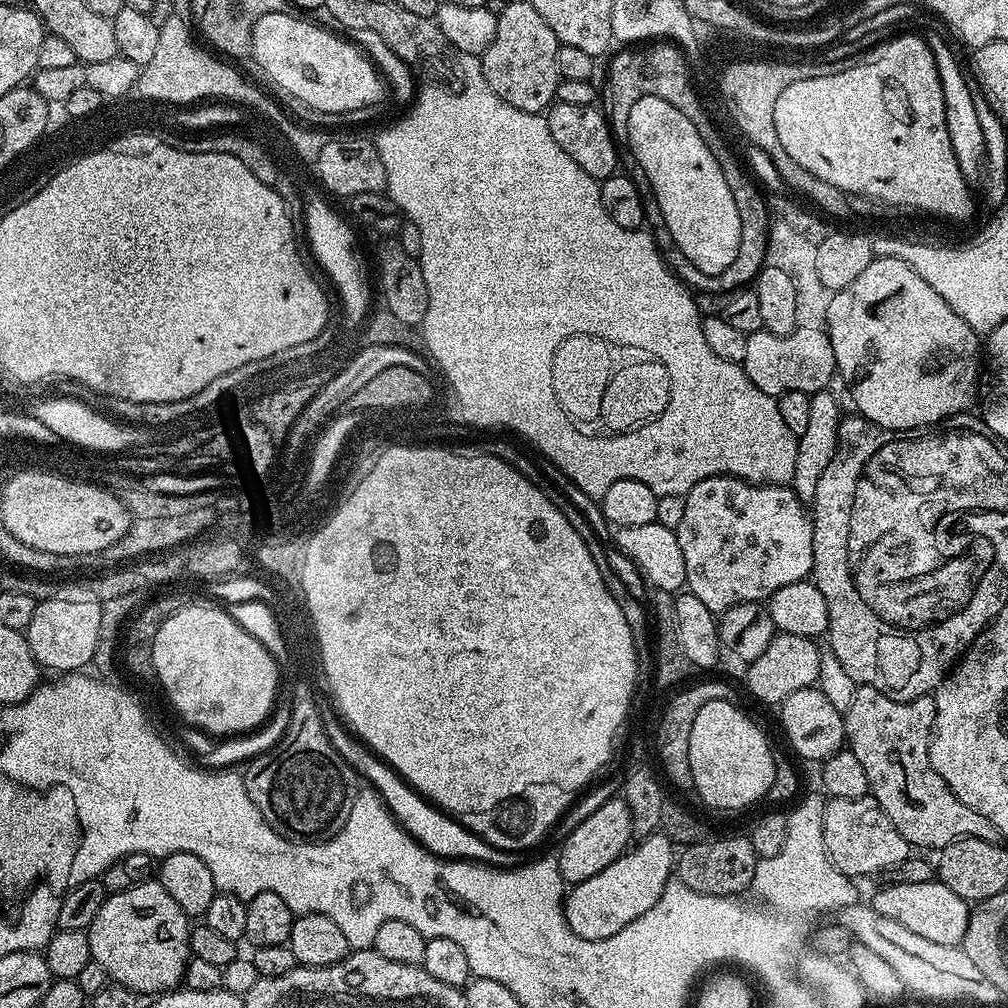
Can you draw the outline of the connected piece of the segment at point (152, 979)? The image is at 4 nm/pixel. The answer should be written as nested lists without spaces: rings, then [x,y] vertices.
[[[155,879],[130,890],[111,893],[86,931],[90,954],[106,970],[109,981],[153,994],[181,987],[192,956],[190,917]]]

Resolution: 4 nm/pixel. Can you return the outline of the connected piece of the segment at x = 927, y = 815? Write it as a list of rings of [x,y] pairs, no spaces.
[[[865,684],[859,685],[854,694],[848,712],[843,713],[847,747],[862,762],[862,770],[866,770],[868,790],[872,799],[877,800],[886,810],[890,822],[908,840],[909,845],[920,848],[933,848],[939,850],[950,842],[970,838],[982,838],[995,841],[998,833],[993,828],[990,818],[982,818],[978,810],[970,810],[966,802],[962,802],[946,786],[946,782],[934,770],[928,757],[928,742],[930,729],[936,721],[936,701],[931,695],[920,696],[917,700],[892,700],[886,693]]]

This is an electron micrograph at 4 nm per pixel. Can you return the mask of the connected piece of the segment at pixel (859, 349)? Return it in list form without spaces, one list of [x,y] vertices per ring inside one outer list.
[[[881,256],[873,258],[870,266],[866,266],[866,270],[862,270],[862,274],[858,274],[858,278],[850,282],[850,286],[846,286],[841,292],[834,292],[833,301],[830,302],[826,331],[834,346],[837,373],[841,377],[844,375],[848,379],[849,386],[852,387],[852,400],[856,403],[855,411],[866,417],[871,424],[877,424],[895,432],[905,432],[911,428],[926,428],[961,415],[967,409],[964,407],[971,402],[972,395],[976,392],[976,379],[982,376],[981,337],[973,328],[966,326],[966,322],[962,322],[962,318],[958,318],[958,314],[954,314],[950,306],[946,306],[946,301],[930,287],[930,282],[922,282],[922,278],[914,274],[914,270],[906,266],[906,262],[898,262],[898,258],[882,258]]]

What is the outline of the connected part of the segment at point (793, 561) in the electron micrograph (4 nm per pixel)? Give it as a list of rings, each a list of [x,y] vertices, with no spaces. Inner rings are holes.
[[[711,476],[698,482],[684,496],[686,511],[678,522],[676,537],[686,561],[687,591],[694,593],[717,614],[735,604],[767,601],[774,590],[790,586],[790,582],[809,579],[814,562],[814,530],[812,517],[804,501],[791,486],[783,484],[749,484],[736,476]]]

